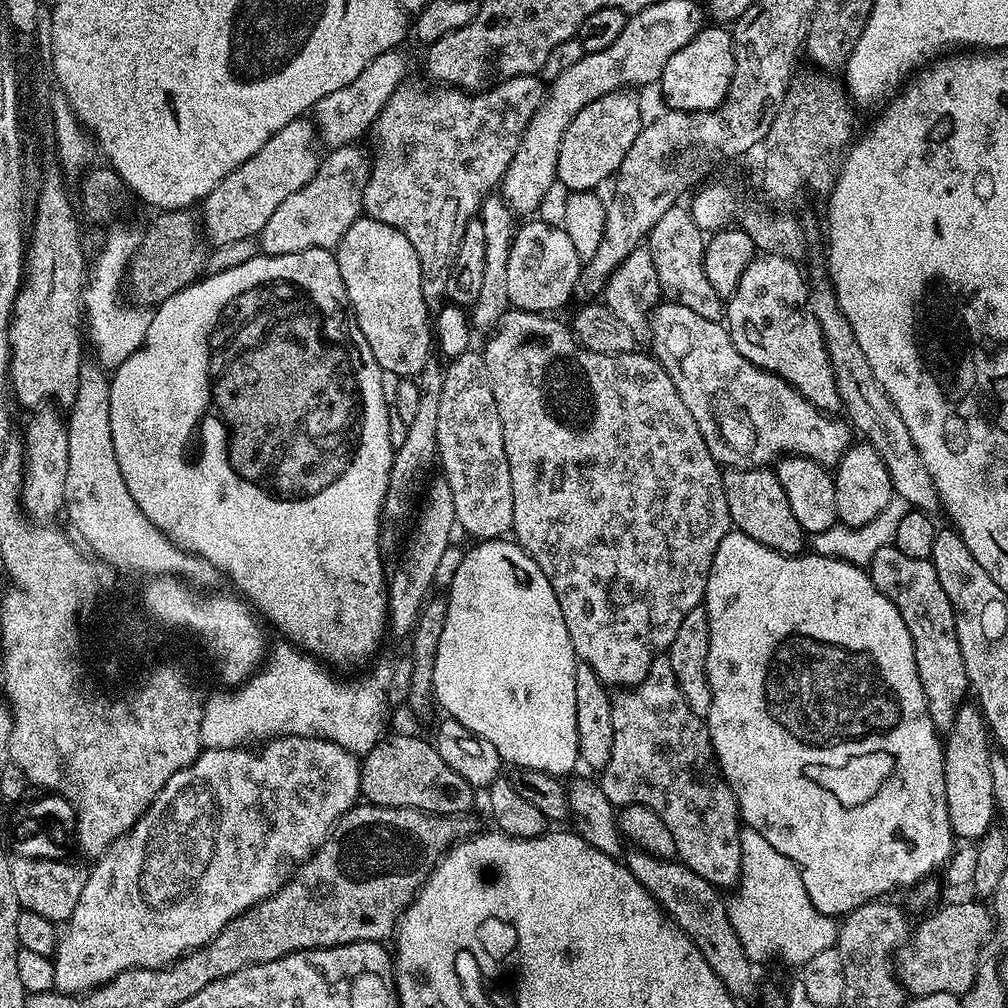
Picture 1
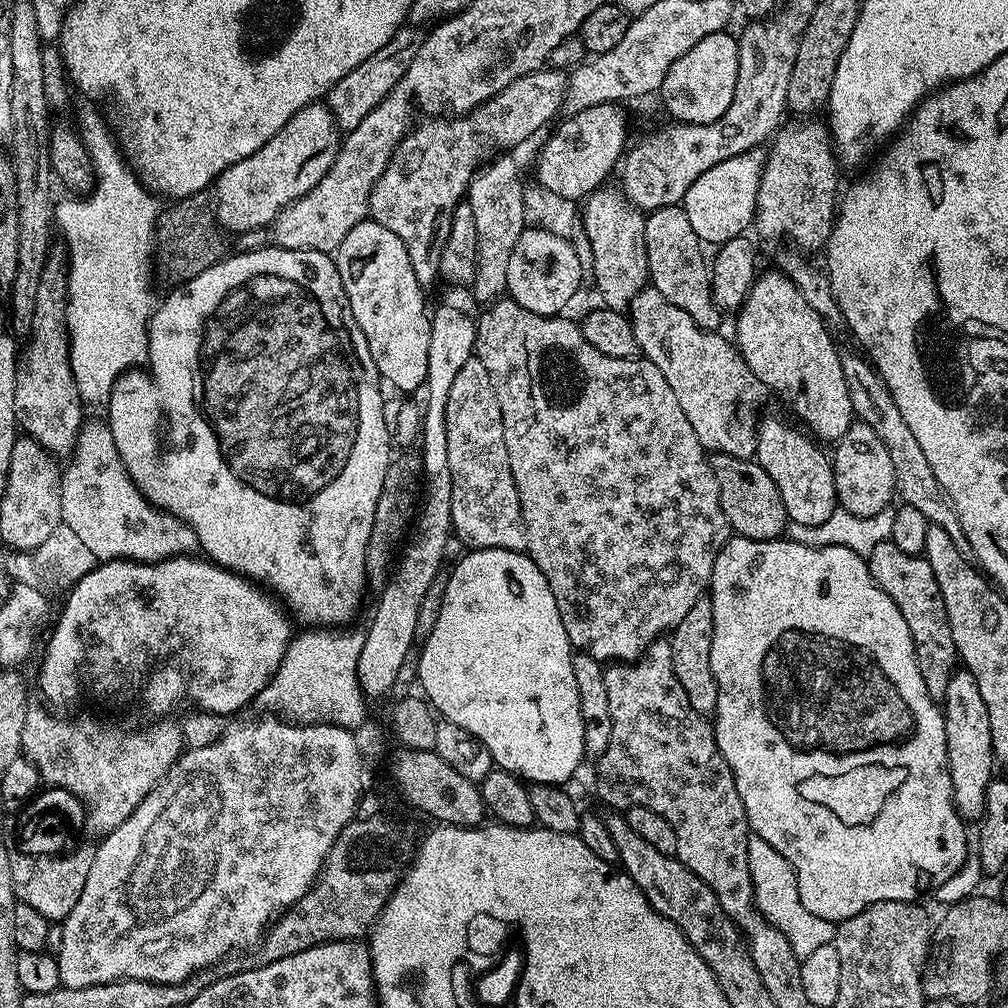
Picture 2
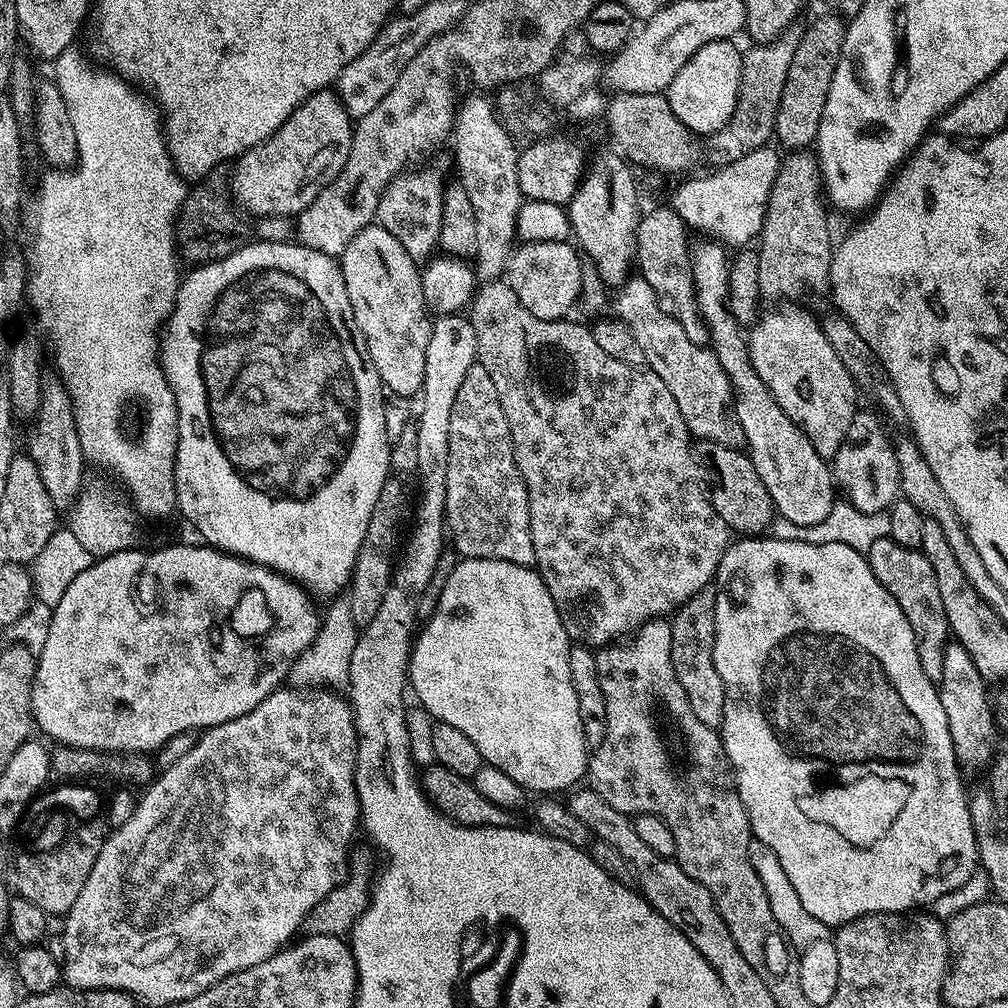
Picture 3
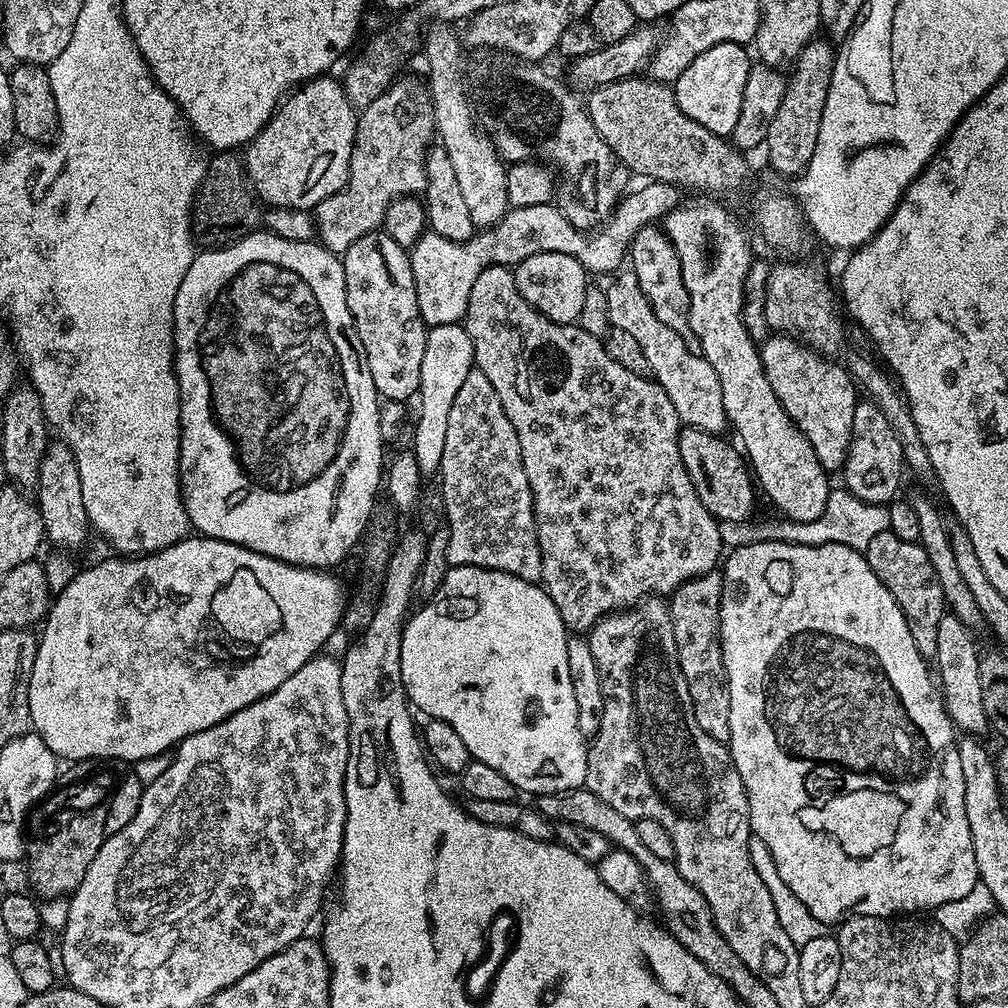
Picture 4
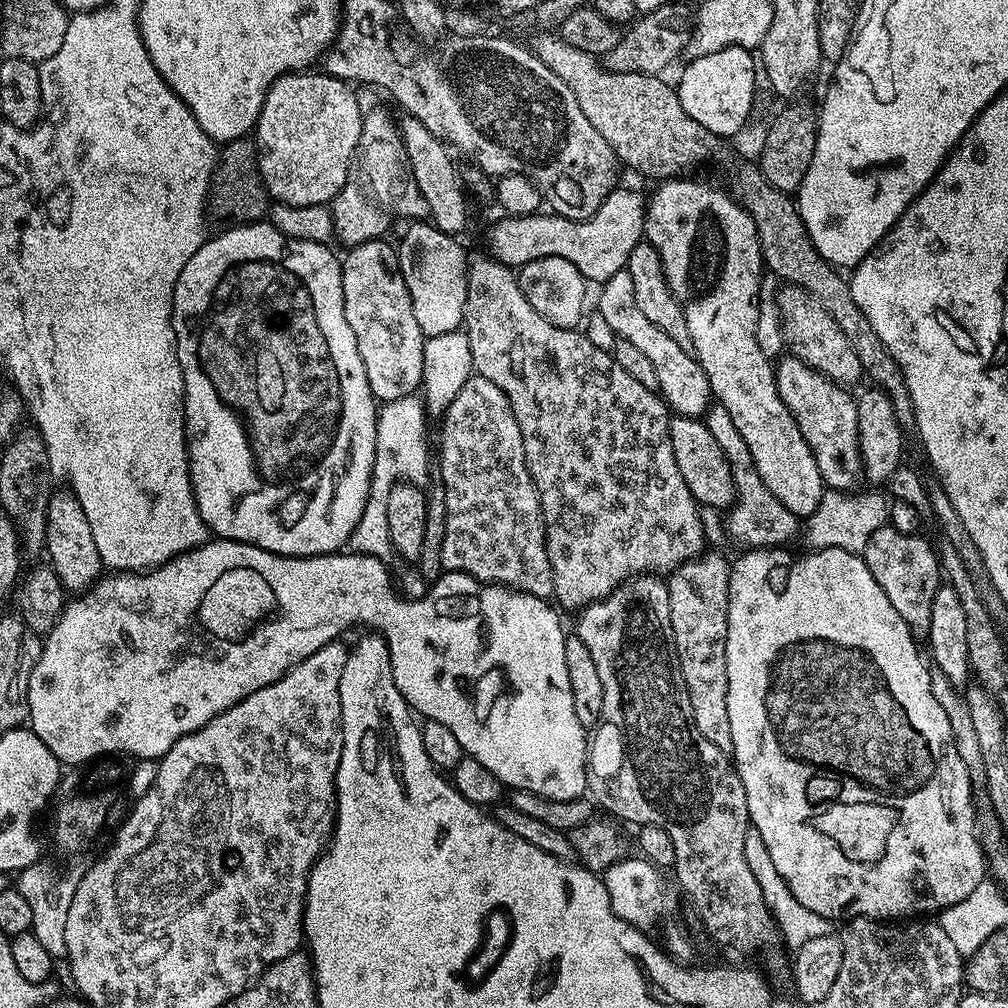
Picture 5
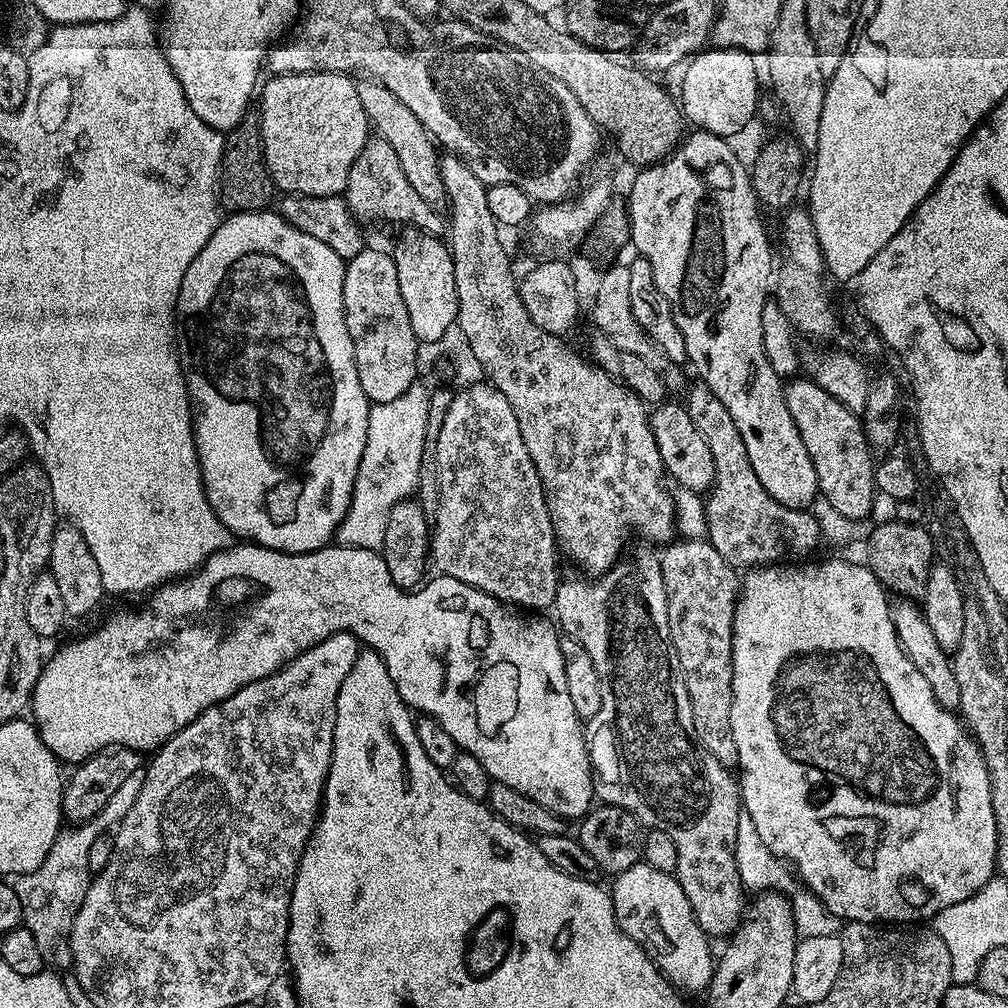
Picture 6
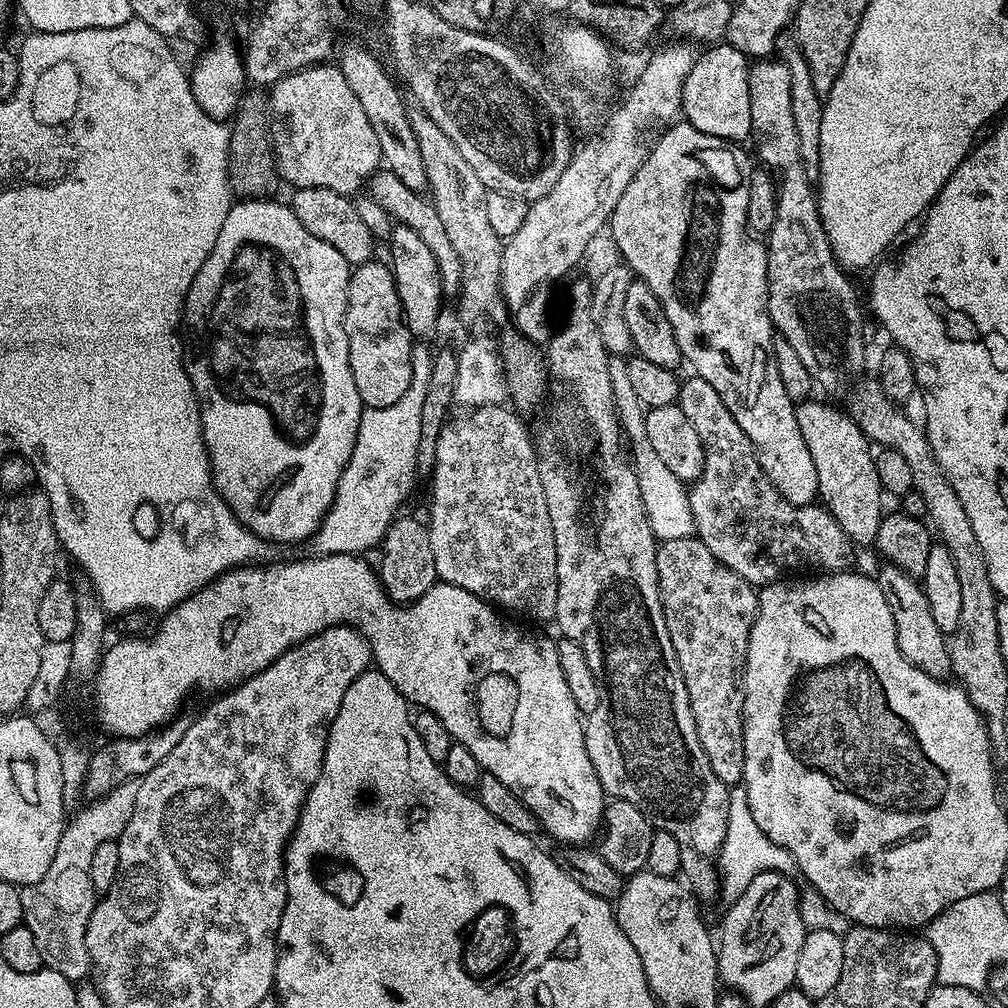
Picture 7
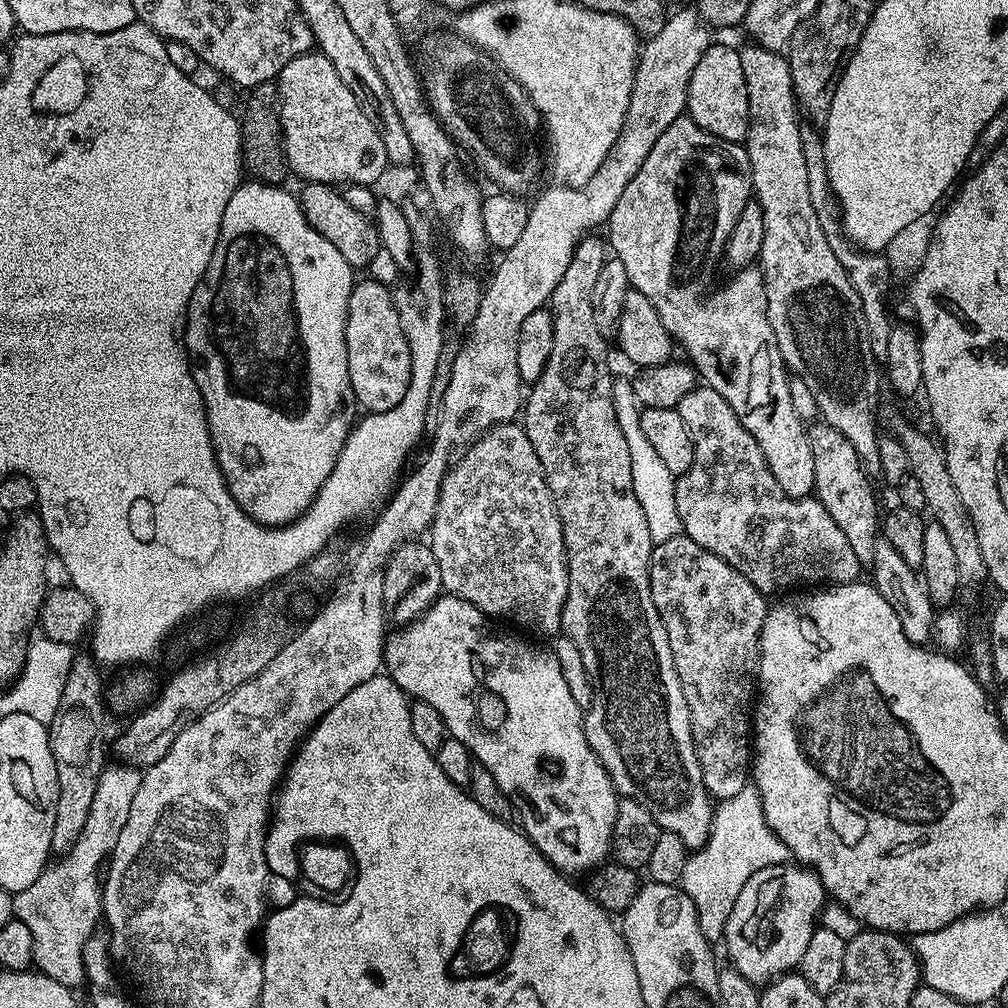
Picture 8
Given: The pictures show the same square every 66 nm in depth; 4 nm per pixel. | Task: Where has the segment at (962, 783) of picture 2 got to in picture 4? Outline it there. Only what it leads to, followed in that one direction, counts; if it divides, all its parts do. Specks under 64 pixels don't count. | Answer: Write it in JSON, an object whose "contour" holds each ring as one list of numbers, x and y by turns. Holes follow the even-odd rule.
{"contour":[[945,614,938,622,938,650,934,657,934,672,938,677,938,691,943,699,944,708,948,711,948,717,952,719,953,725,964,734,984,734,980,732,989,731,990,721,986,706,983,705,979,677,979,660,982,652,980,648,976,649,976,642,972,636,973,631,960,619]]}

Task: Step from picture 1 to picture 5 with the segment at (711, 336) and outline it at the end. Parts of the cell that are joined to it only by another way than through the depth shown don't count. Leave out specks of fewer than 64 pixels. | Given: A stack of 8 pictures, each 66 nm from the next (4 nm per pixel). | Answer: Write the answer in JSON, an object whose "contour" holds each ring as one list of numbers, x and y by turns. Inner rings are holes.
{"contour":[[627,270,614,274,608,281,601,283,599,316,609,324,610,330,621,340,634,342,642,354,654,366,654,374,658,374,658,391,665,404,677,416,703,417,713,399,712,388,708,385,706,374,695,356,686,354,682,346,674,342,664,330,658,330,642,310,638,310,638,302,634,302,634,282]]}

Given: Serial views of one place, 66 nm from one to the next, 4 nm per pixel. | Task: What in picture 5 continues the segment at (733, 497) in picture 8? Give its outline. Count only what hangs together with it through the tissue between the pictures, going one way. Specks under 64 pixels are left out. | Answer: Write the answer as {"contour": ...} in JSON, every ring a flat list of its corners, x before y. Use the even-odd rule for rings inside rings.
{"contour":[[719,402,713,403,703,417,704,425,714,434,714,439,718,441,718,446,722,446,722,454,726,454,728,469,732,475,732,486,734,489,734,499,726,512,727,539,737,540,744,544,745,549,753,548,779,548,791,545,791,540,795,538,796,531,801,531,801,521,762,482,758,470,754,466,754,458,750,458,750,450,746,450,746,441,742,438,738,426,734,426,730,414,726,411,726,406]]}

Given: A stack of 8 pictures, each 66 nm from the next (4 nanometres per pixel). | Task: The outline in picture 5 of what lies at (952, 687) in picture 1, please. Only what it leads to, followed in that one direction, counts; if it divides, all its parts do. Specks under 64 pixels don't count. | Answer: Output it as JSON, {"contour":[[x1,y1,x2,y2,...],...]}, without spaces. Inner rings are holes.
{"contour":[[885,526,870,535,862,555,870,574,874,574,874,582,882,586,886,598,890,598,890,606,902,614,902,622,908,624,913,636,927,637,934,594,942,583,942,571,933,541,928,541,924,534,902,534,902,530]]}

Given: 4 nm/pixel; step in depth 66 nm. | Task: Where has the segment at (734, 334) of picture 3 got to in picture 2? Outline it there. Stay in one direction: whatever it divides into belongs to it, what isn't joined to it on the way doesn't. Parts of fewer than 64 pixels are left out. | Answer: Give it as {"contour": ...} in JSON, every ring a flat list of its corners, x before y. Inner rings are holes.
{"contour":[[768,416,765,420,763,417,756,425,756,455,754,459,762,466,762,470,766,470,766,474,770,474,774,486,778,486,778,494,782,494,782,506,786,506,789,521,801,523,802,526,818,526,822,522,826,522,838,509,832,461,829,453,827,451,824,453,820,449,823,447,811,435,805,434,799,427,796,428,791,428,786,421,779,420,776,416]]}

